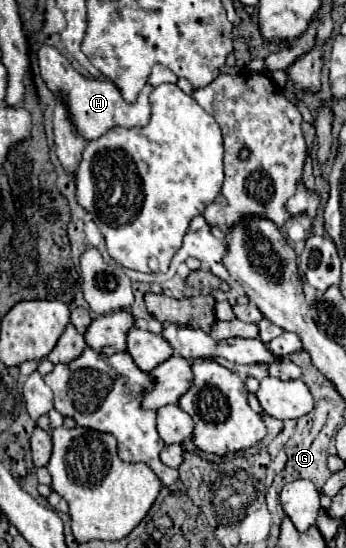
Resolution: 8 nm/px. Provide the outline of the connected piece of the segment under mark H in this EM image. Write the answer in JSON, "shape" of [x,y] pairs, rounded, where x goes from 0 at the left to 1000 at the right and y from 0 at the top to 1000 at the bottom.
{"shape":[[[98,78],[104,97],[110,97],[110,115],[116,115],[116,133],[121,144],[139,151],[139,162],[150,170],[191,170],[197,173],[197,199],[208,206],[214,228],[231,239],[231,246],[243,254],[283,254],[289,246],[301,246],[312,235],[324,235],[329,228],[353,228],[353,232],[416,232],[434,221],[434,188],[428,188],[428,173],[445,159],[468,155],[468,151],[509,151],[514,141],[474,119],[445,119],[439,137],[428,141],[422,159],[399,170],[393,188],[364,188],[353,170],[341,166],[341,159],[301,144],[254,144],[237,141],[220,126],[208,126],[208,119],[197,115],[197,108],[185,100],[173,100],[168,89],[133,82],[133,78]]]}

